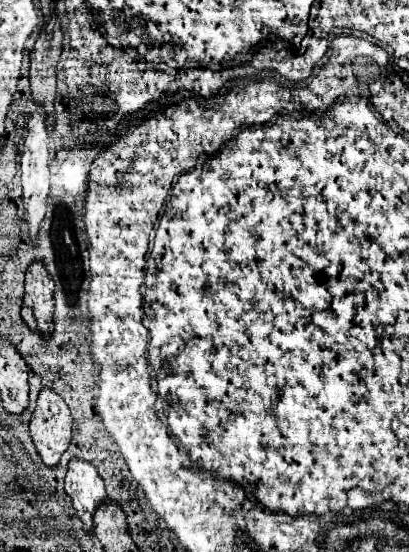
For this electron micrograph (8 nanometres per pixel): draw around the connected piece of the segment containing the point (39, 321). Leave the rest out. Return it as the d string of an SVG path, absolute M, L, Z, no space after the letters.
M41 262L31 264L27 270L21 318L45 338L53 332L53 280Z

